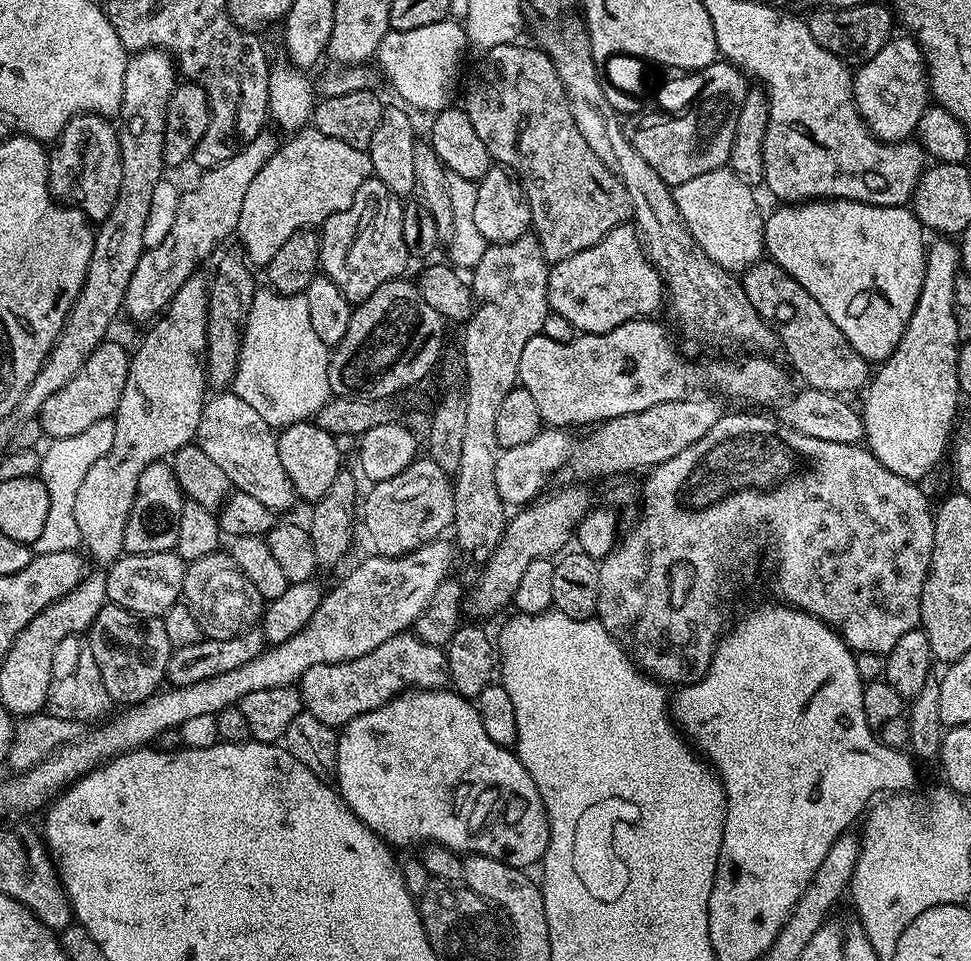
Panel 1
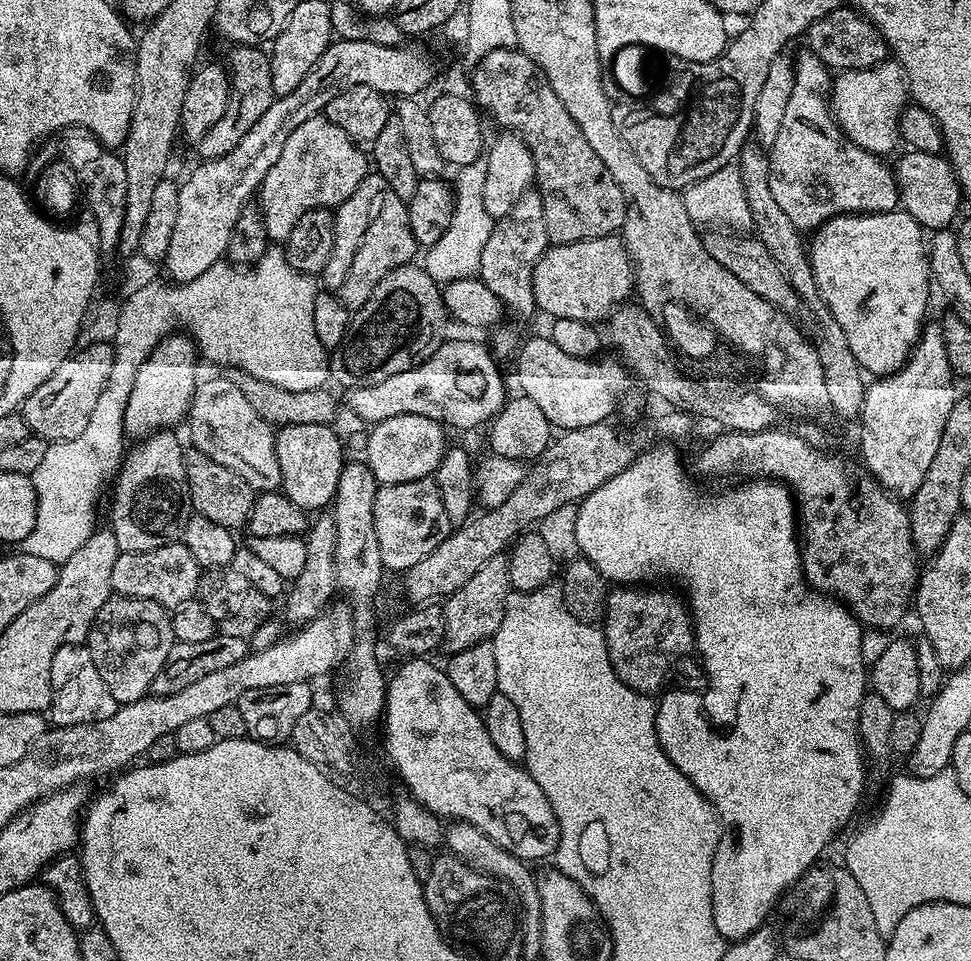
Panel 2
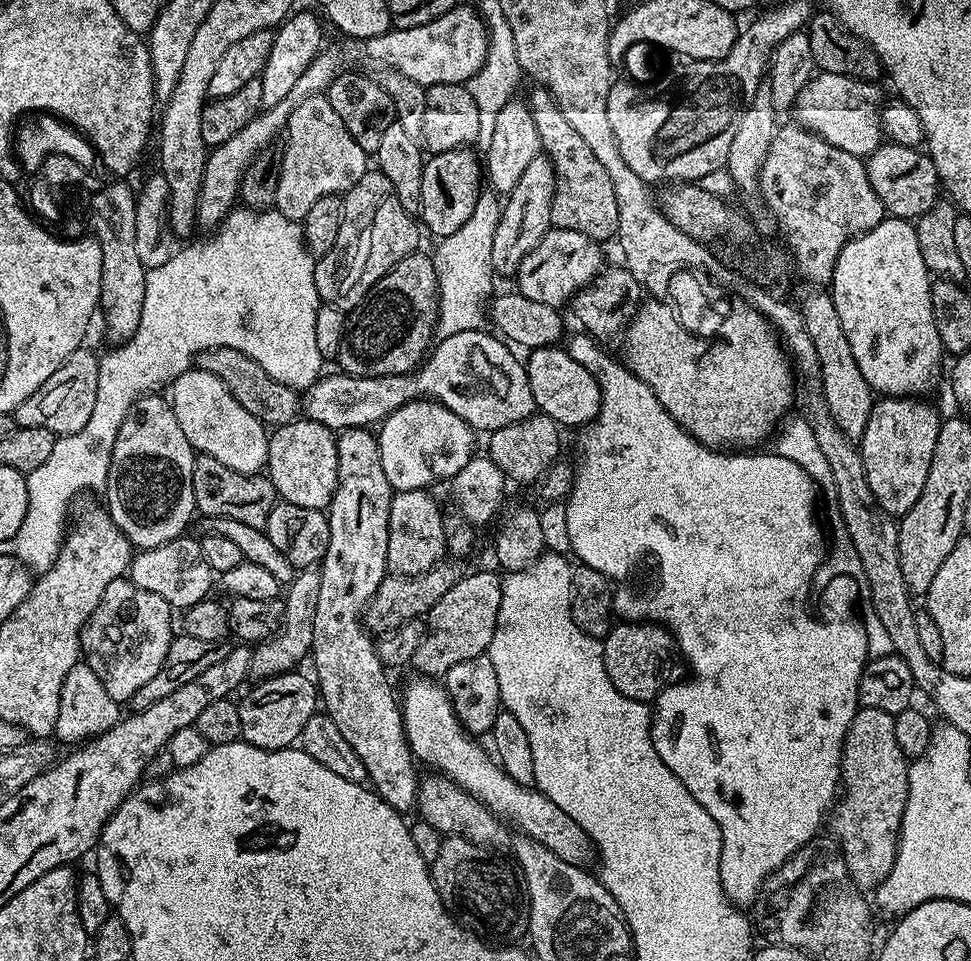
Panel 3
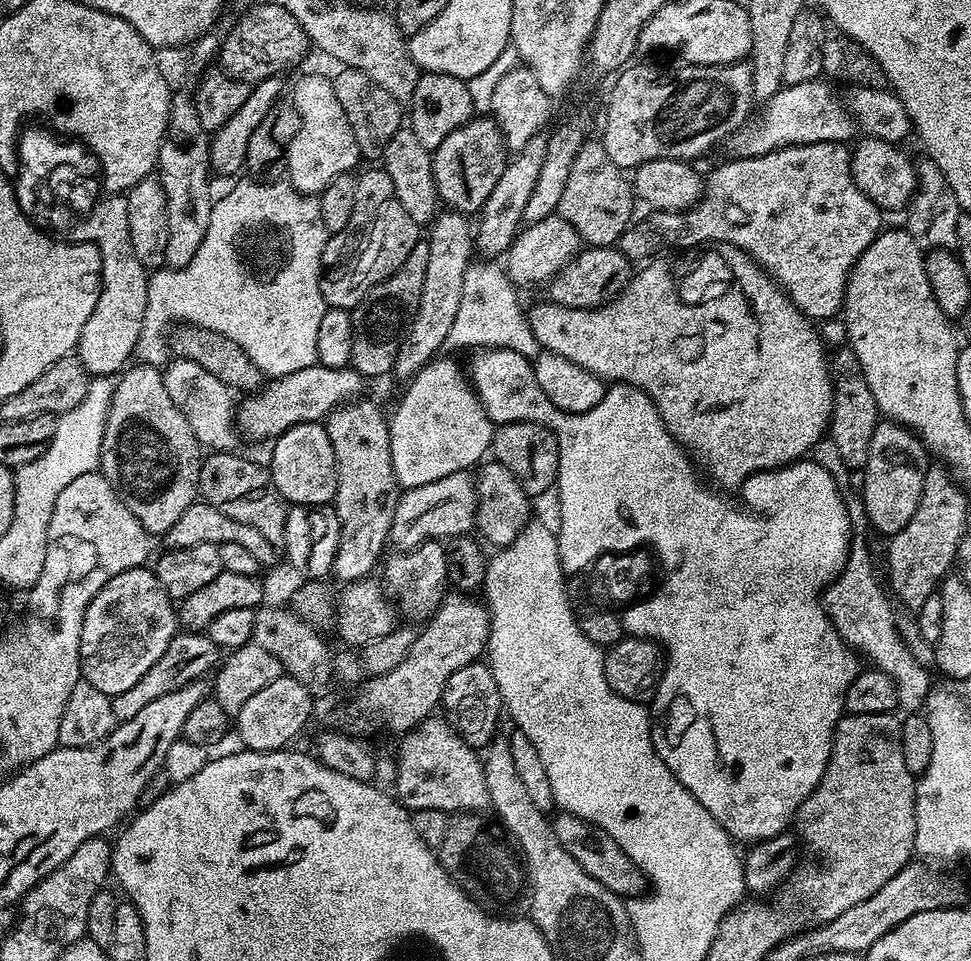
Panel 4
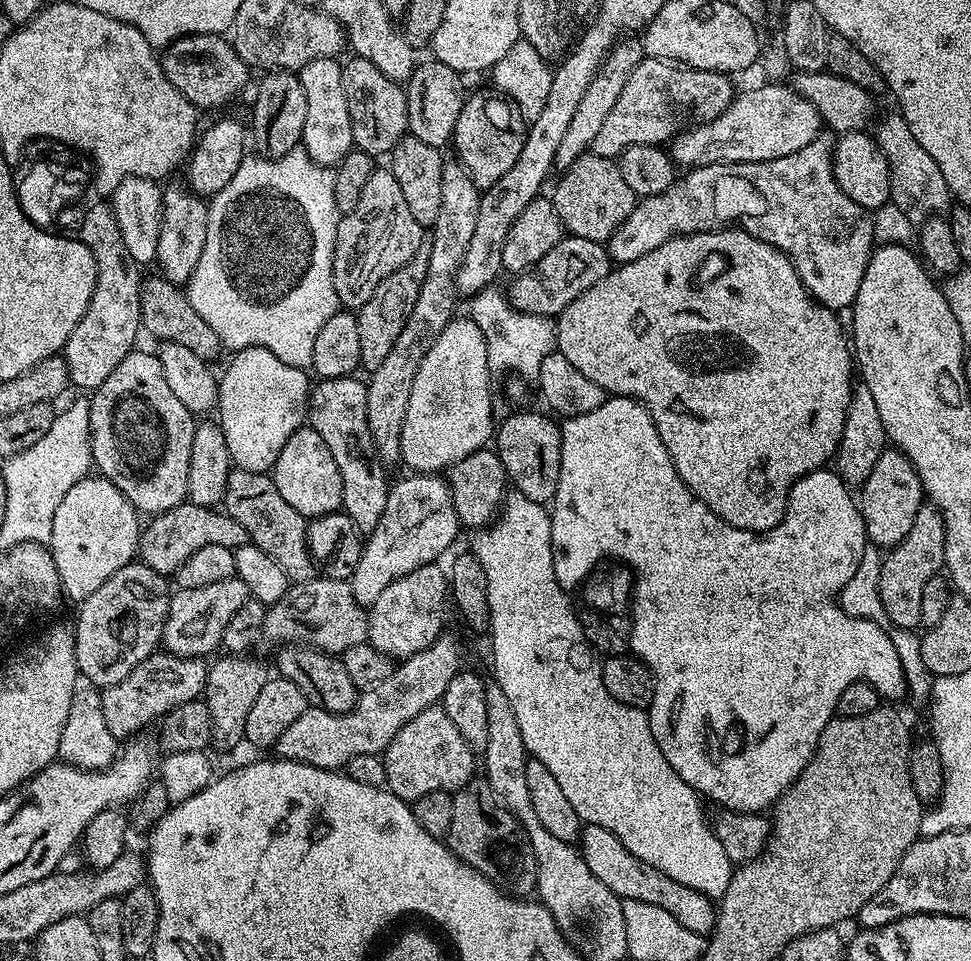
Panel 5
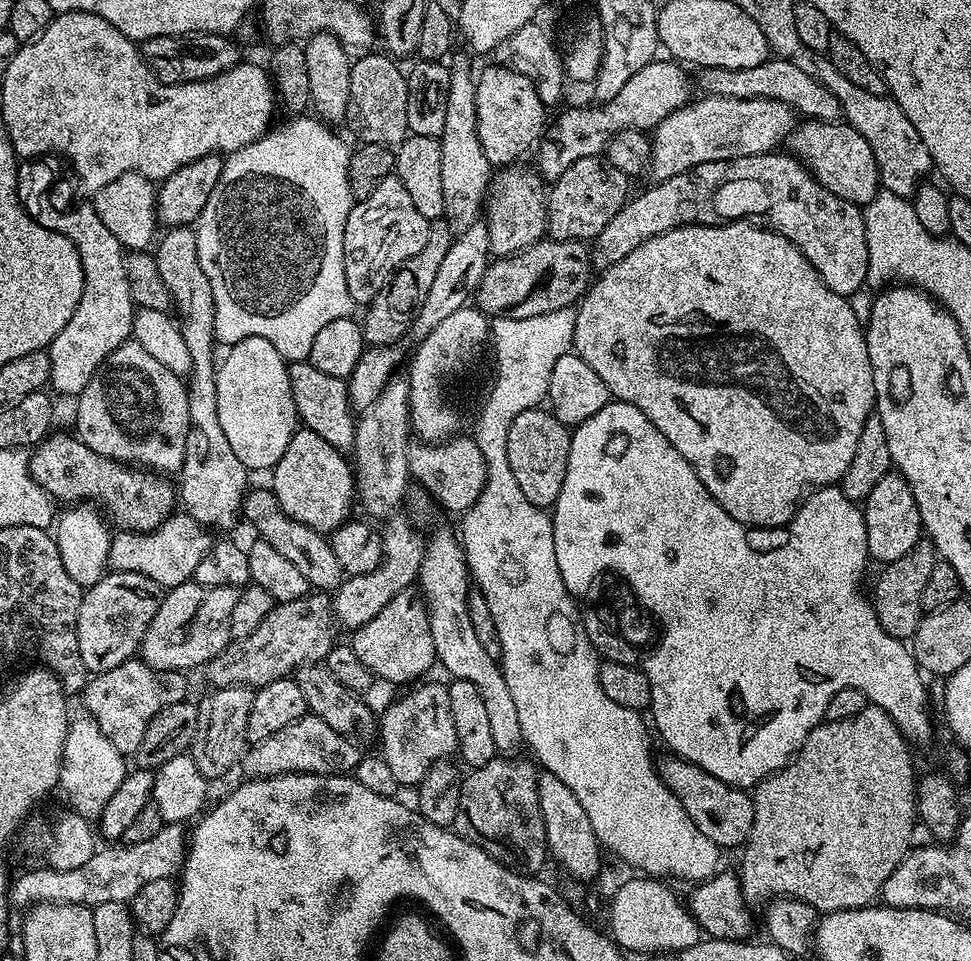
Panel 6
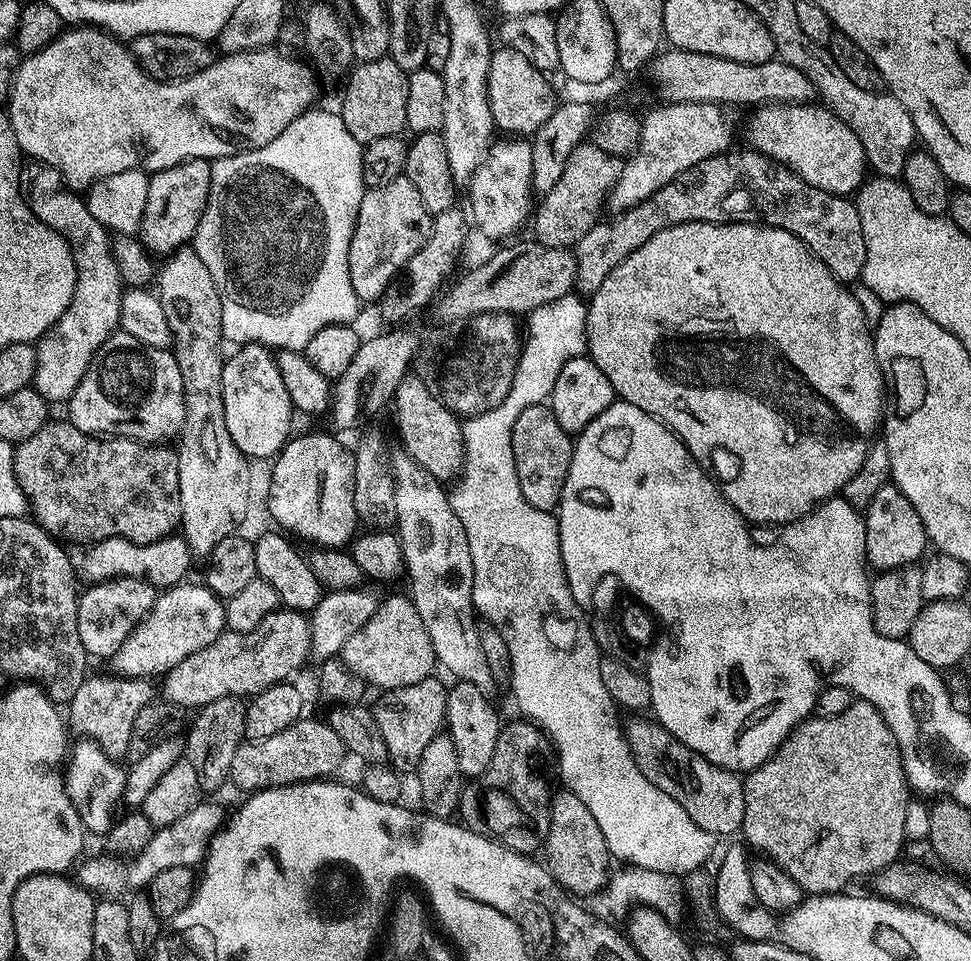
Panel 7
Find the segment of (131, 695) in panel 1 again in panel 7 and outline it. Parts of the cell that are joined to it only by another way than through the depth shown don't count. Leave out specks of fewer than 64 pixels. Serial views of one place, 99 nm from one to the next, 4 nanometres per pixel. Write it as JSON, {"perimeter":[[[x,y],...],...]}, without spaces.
{"perimeter":[[[120,576],[116,580],[101,580],[88,586],[79,593],[78,606],[78,638],[82,638],[82,646],[89,657],[104,656],[111,658],[130,638],[142,621],[150,614],[158,595],[158,589],[150,582]]]}

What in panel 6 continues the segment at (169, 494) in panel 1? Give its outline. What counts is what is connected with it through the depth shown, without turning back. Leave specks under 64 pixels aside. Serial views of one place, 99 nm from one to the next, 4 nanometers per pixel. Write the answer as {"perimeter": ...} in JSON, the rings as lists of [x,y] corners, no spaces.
{"perimeter":[[[129,342],[118,346],[104,360],[103,366],[96,371],[94,378],[75,397],[76,429],[75,435],[90,450],[102,454],[121,464],[139,466],[145,470],[161,474],[179,473],[186,454],[186,434],[190,430],[190,406],[185,381],[175,376],[158,358],[146,354],[142,346]]]}

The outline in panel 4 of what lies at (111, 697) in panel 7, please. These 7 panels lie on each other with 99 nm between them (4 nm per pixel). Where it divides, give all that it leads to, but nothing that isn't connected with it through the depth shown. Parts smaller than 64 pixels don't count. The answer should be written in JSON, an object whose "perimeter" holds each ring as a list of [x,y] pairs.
{"perimeter":[[[177,631],[170,646],[166,646],[162,658],[158,658],[158,662],[154,662],[154,666],[150,666],[150,670],[146,670],[146,674],[142,674],[142,678],[138,678],[134,686],[130,686],[130,690],[122,690],[122,694],[112,697],[112,709],[117,721],[134,718],[134,714],[138,714],[138,710],[143,710],[148,703],[154,702],[154,698],[162,698],[162,694],[170,694],[170,690],[178,690],[186,686],[186,682],[207,677],[221,660],[222,649],[203,631]]]}

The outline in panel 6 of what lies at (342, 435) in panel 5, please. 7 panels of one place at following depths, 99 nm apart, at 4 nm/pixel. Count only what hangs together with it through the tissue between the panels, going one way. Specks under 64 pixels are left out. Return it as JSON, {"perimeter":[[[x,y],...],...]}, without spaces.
{"perimeter":[[[294,360],[288,364],[290,390],[299,423],[310,429],[318,438],[326,438],[330,446],[341,450],[351,449],[355,441],[356,421],[352,400],[348,397],[348,380],[334,378],[334,374],[322,374],[307,360]]]}

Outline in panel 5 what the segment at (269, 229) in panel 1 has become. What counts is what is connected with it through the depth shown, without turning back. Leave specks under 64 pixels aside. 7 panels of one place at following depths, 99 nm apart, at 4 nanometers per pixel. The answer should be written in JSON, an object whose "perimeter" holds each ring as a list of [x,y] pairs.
{"perimeter":[[[327,56],[306,62],[298,70],[302,90],[306,94],[306,126],[302,141],[303,151],[315,164],[335,166],[346,153],[353,151],[350,106],[346,106],[346,90],[342,86],[342,64]]]}

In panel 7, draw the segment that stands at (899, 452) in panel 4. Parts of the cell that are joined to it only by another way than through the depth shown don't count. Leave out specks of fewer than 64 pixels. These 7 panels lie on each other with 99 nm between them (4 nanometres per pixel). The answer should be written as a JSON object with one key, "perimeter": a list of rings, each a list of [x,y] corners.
{"perimeter":[[[890,482],[882,486],[878,494],[874,494],[874,502],[870,502],[863,517],[867,563],[877,573],[893,572],[895,568],[907,568],[915,565],[925,555],[924,548],[927,549],[929,543],[926,530],[922,526],[922,518],[918,518],[918,510],[910,506],[910,498],[899,492],[895,484]]]}

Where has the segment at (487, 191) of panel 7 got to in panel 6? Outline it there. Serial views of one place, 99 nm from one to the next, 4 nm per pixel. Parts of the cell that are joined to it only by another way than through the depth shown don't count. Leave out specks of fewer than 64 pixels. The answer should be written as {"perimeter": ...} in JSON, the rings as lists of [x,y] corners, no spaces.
{"perimeter":[[[504,166],[495,173],[486,200],[486,223],[493,257],[513,256],[545,239],[548,230],[548,194],[539,171]]]}

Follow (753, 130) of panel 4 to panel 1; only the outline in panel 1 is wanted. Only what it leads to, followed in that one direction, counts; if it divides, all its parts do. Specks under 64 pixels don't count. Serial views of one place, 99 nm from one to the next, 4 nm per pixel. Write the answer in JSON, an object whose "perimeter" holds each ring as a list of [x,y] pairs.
{"perimeter":[[[893,35],[874,58],[859,65],[852,77],[852,97],[860,116],[873,136],[885,144],[909,139],[918,126],[918,118],[930,106],[930,81],[924,62],[924,51],[911,35]]]}

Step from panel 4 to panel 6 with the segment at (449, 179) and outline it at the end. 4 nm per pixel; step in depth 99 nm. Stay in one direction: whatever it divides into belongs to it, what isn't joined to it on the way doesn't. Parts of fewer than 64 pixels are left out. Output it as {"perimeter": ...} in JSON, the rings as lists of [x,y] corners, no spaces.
{"perimeter":[[[495,62],[489,68],[484,68],[475,77],[476,82],[476,125],[478,126],[478,142],[482,142],[482,150],[486,154],[489,164],[493,166],[512,166],[524,151],[531,149],[544,135],[546,106],[542,98],[538,98],[536,84],[528,76],[523,76],[514,68],[503,63]]]}

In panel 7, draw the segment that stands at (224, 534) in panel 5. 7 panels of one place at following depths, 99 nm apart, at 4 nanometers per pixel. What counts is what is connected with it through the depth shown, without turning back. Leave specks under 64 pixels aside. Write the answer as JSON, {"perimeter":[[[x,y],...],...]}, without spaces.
{"perimeter":[[[173,534],[149,544],[135,544],[126,538],[106,538],[87,549],[84,556],[84,576],[88,582],[116,580],[120,576],[129,576],[150,582],[158,590],[170,588],[185,579],[192,568],[194,557],[183,535]]]}

